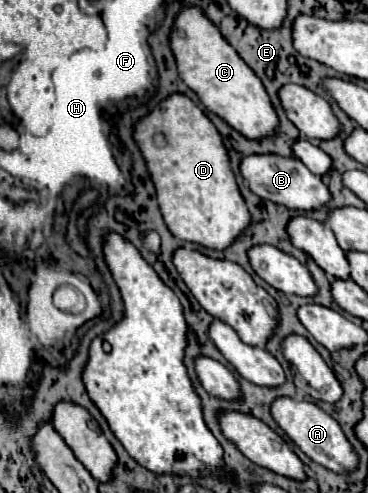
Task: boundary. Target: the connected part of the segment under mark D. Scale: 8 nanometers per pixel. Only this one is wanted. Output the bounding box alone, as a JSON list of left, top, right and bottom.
[134,92,250,248]

